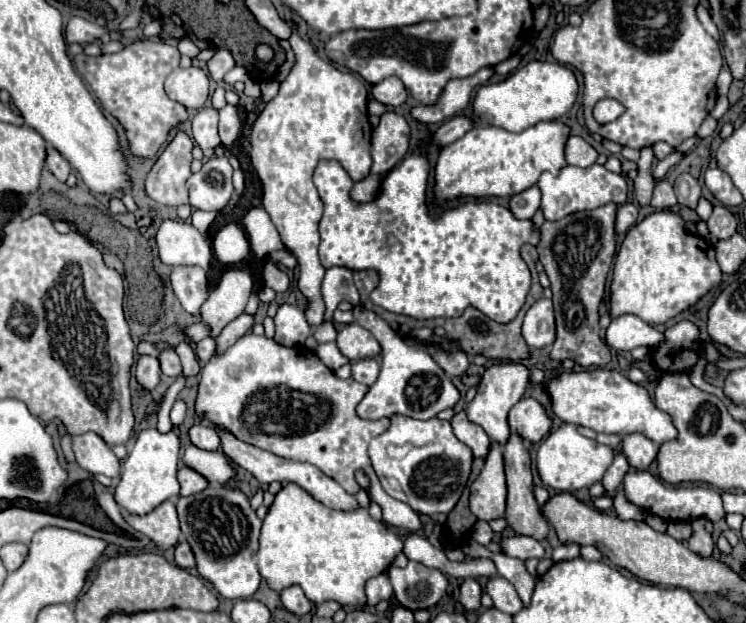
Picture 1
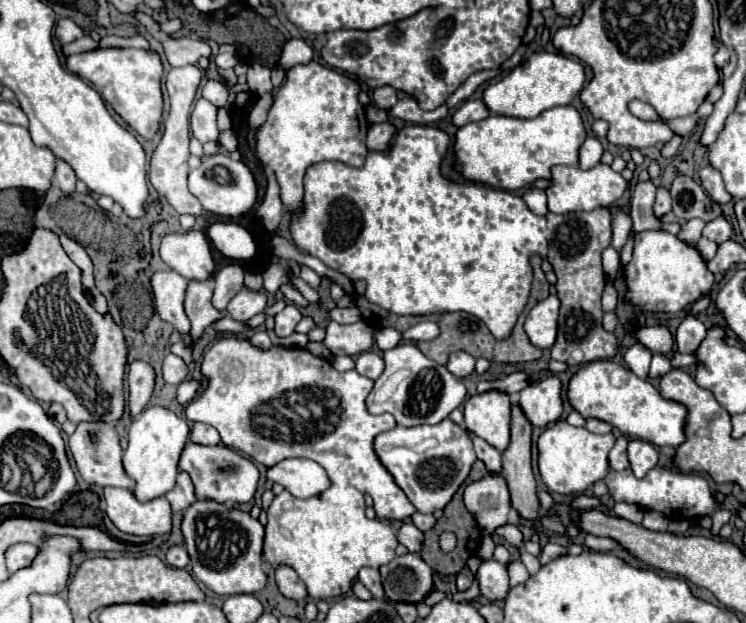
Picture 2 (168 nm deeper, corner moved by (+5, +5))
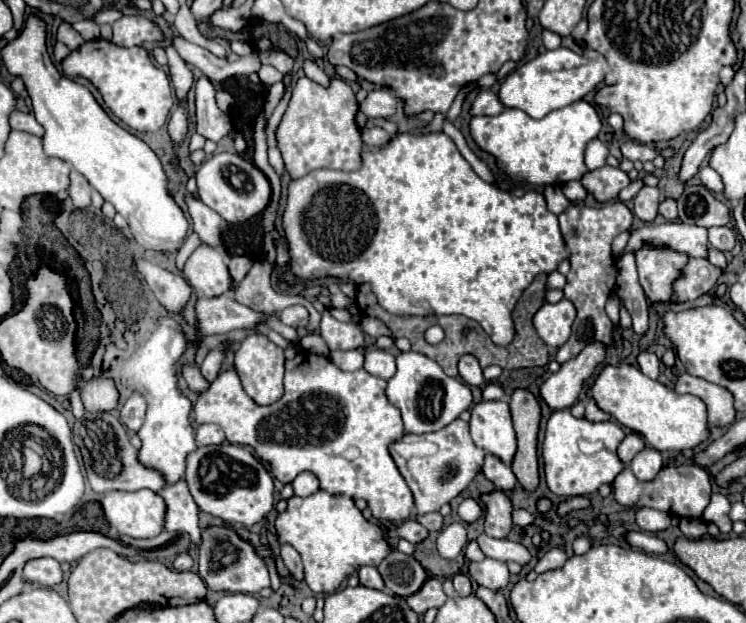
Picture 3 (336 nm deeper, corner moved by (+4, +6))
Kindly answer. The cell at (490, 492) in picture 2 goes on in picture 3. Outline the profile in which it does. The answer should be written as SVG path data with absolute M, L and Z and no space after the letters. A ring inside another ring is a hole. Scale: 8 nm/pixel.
M493 490L479 496L485 506L485 534L491 538L507 538L513 528L511 500L503 490Z

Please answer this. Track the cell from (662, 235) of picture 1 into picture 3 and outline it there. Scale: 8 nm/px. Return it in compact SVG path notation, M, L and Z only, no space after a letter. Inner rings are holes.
M643 244L635 252L639 284L645 290L645 296L657 304L671 304L673 284L681 276L681 270L687 266L689 256L671 248L655 248Z

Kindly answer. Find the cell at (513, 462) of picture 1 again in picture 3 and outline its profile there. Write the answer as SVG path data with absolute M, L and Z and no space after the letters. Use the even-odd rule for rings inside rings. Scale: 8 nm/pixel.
M515 390L509 402L513 426L517 434L517 452L511 462L511 470L523 490L533 492L539 484L539 462L537 462L537 434L541 408L537 398L529 390Z

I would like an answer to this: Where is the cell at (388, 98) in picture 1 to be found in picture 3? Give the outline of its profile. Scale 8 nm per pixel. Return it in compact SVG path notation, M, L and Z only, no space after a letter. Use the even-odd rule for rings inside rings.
M375 88L363 100L359 110L367 118L391 118L395 114L395 106L397 106L397 98L389 88Z

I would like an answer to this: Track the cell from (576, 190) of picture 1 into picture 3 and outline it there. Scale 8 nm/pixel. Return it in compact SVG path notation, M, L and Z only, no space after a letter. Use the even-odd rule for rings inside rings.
M603 166L597 170L585 172L581 178L581 184L597 202L609 202L609 200L615 200L625 186L629 186L629 178L619 168Z

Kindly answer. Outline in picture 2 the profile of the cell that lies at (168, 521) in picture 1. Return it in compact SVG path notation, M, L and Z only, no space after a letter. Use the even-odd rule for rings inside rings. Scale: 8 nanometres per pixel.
M106 487L104 489L104 499L106 499L106 515L110 521L122 531L130 535L166 535L172 529L172 511L168 505L166 497L156 497L152 501L138 501L130 489L114 489Z

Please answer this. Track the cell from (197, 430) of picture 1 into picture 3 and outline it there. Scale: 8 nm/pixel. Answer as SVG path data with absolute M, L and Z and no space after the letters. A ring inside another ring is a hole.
M201 424L195 432L195 440L197 446L207 446L207 444L223 444L225 442L225 434L221 432L221 428L217 424Z

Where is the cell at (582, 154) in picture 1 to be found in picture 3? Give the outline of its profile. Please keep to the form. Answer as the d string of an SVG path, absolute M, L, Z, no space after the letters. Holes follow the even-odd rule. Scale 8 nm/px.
M593 138L593 140L587 144L587 148L585 148L585 164L587 164L587 168L589 168L589 170L597 170L597 168L605 166L607 154L609 154L609 152L607 152L605 144L603 144L601 140Z

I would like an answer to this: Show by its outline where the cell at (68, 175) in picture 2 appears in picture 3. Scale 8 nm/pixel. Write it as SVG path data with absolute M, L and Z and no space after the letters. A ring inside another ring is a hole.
M71 170L67 192L69 192L69 196L77 208L87 208L91 204L91 190L93 190L91 184L79 172Z

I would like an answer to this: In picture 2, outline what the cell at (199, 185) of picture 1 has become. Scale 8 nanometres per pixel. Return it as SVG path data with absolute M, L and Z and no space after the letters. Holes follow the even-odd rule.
M222 153L202 159L202 165L188 177L188 189L208 213L220 217L240 217L250 211L258 199L258 185L252 171L242 161L234 161Z

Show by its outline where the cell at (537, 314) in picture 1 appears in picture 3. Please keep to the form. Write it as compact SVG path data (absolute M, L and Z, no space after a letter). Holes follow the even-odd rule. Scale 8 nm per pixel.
M561 300L557 304L543 304L533 316L533 326L539 338L553 348L565 344L571 332L571 324L575 318L575 306L569 300Z

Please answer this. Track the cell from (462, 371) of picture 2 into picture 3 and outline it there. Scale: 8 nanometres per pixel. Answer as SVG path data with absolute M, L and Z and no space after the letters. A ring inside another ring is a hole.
M471 354L461 356L461 360L459 360L459 376L469 386L481 386L483 384L483 372L481 372L481 366L479 366L475 356L471 356Z

